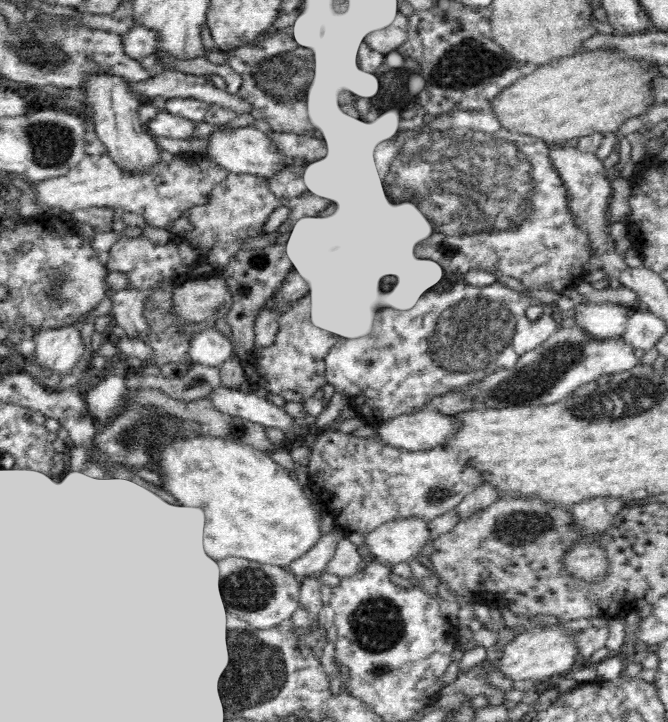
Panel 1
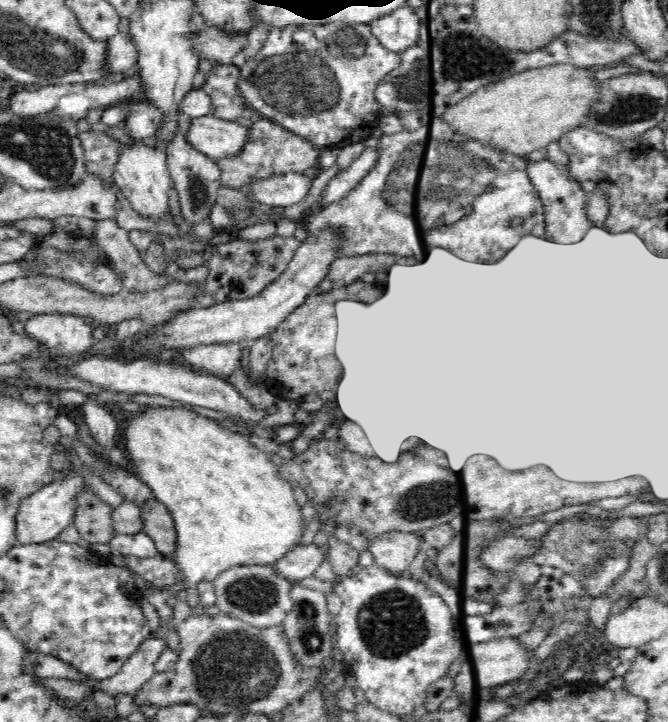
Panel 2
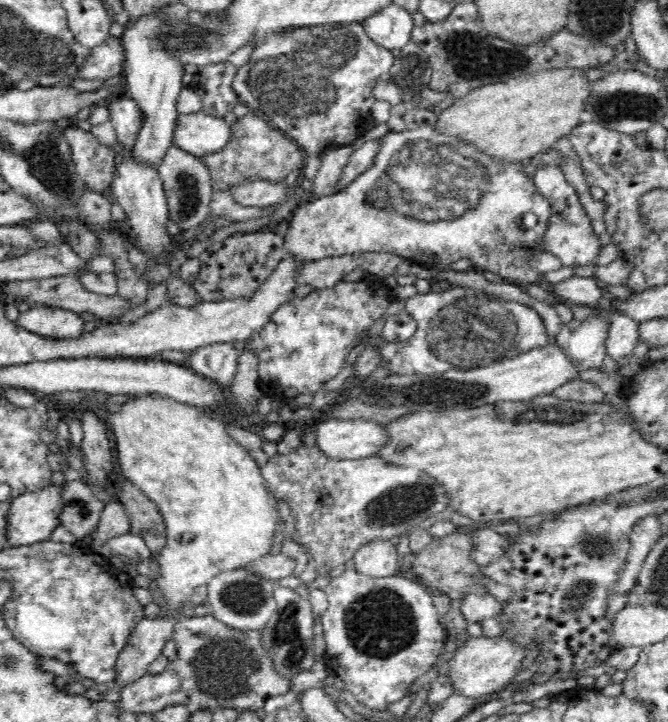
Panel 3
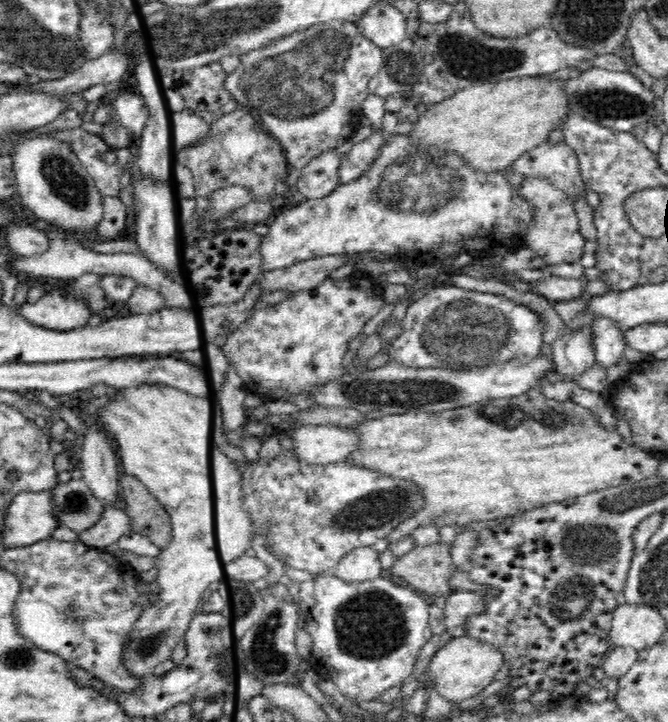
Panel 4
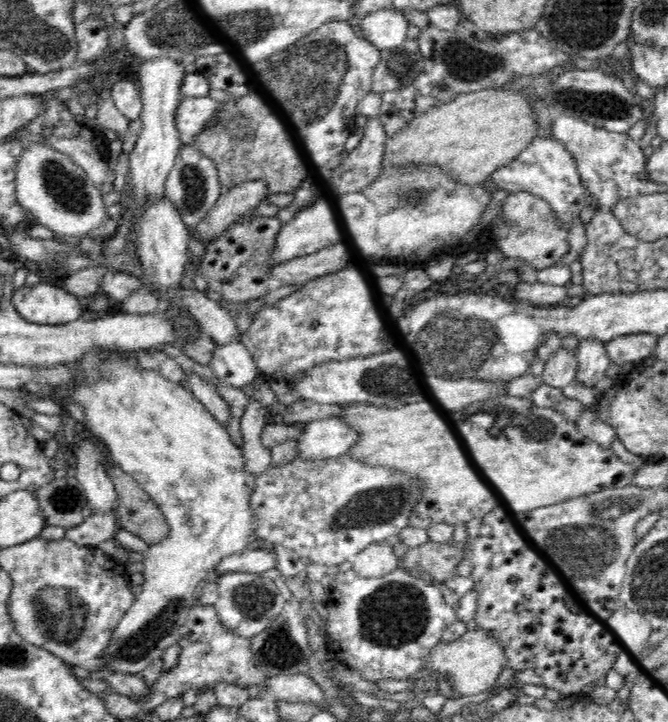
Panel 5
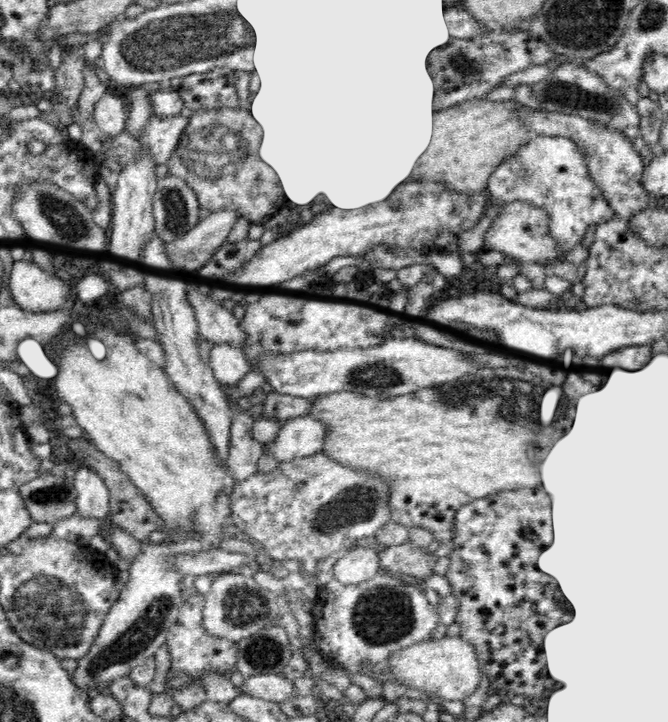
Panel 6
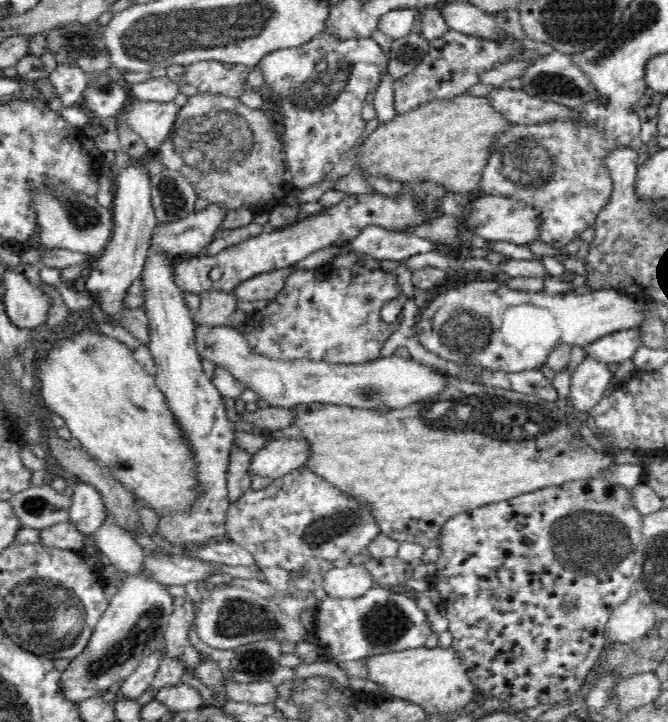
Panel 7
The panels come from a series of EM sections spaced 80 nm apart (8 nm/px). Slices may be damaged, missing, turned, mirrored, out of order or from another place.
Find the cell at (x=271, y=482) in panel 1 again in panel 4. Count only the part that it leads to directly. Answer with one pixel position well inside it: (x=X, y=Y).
(x=182, y=447)

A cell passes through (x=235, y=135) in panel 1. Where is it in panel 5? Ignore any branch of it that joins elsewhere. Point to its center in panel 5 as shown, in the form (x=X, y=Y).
(x=196, y=113)

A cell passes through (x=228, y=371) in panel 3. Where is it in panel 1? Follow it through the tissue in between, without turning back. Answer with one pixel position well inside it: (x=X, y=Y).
(x=212, y=349)

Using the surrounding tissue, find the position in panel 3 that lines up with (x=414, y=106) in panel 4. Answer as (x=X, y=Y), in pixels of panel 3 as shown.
(x=422, y=105)

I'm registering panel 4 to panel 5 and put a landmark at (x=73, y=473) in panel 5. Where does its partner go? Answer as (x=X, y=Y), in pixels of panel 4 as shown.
(x=75, y=476)

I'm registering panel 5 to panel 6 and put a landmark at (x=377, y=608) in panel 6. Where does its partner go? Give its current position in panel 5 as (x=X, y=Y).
(x=389, y=607)

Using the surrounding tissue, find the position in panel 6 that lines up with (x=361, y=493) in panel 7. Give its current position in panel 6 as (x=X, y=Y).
(x=363, y=478)

